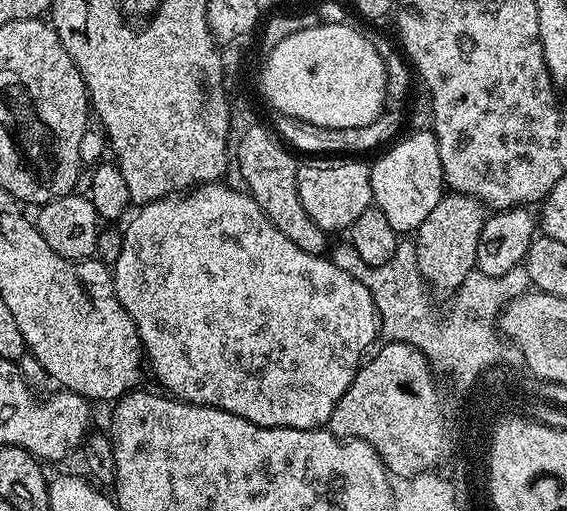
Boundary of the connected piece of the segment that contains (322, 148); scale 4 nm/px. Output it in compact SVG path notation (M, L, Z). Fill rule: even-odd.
M379 42L377 44L378 52L384 61L384 69L386 70L386 104L380 113L380 117L376 117L376 121L372 121L372 125L337 131L336 129L317 127L311 123L300 123L282 117L277 120L279 122L278 127L276 126L277 134L295 152L307 151L307 156L310 157L362 157L365 156L365 151L375 150L374 152L377 152L395 142L400 135L398 130L402 127L402 118L406 115L406 98L410 95L412 68L404 58L403 52L393 42L391 43Z

